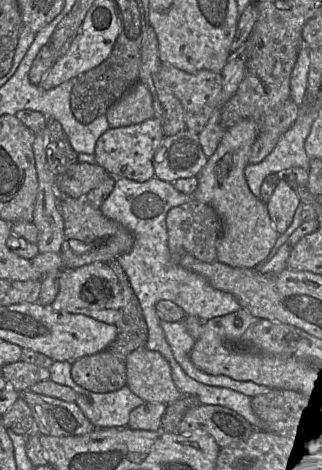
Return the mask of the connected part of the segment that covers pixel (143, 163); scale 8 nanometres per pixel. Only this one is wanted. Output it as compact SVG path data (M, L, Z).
M153 117L139 124L107 129L97 140L94 157L97 164L115 178L146 182L155 176L153 158L165 134L159 119Z

